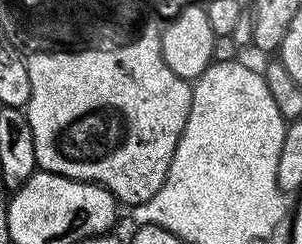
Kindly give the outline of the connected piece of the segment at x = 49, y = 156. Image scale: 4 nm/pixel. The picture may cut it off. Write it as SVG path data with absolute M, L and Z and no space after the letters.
M147 28L147 36L135 48L123 48L123 52L35 56L31 60L29 86L31 93L25 113L32 128L36 162L42 171L102 184L120 205L126 206L144 204L161 190L185 122L189 122L192 85L165 66L161 40L155 40L155 28Z

